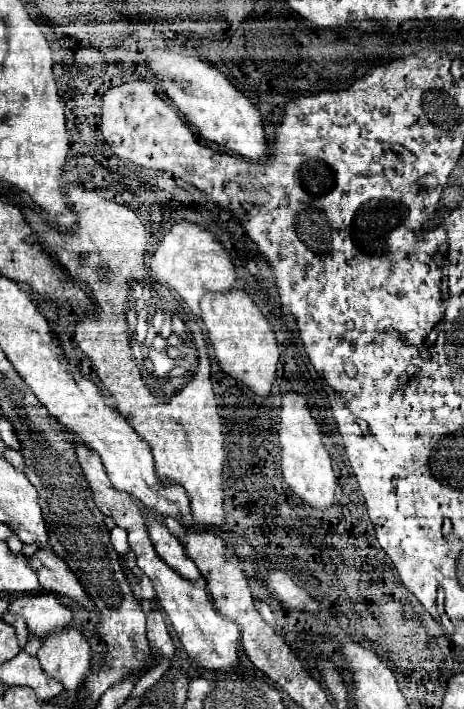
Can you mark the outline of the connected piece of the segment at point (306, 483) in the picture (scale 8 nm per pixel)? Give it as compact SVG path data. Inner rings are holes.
M282 393L280 403L280 445L282 445L282 475L284 481L292 487L292 491L304 499L314 509L328 509L334 505L334 489L336 489L336 477L330 465L330 455L322 445L320 427L310 415L310 407L306 399L298 393Z

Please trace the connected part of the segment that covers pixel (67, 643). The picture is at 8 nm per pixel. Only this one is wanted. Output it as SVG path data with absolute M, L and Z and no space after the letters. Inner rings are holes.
M76 627L58 629L58 633L44 637L36 657L44 673L62 681L64 689L70 693L76 693L90 675L90 645Z

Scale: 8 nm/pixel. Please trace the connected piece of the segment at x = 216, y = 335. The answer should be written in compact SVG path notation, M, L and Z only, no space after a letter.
M232 289L230 293L206 293L200 301L200 309L222 371L236 381L250 385L254 393L264 395L264 389L268 391L276 381L276 369L272 369L272 365L278 365L280 355L270 321L242 289Z

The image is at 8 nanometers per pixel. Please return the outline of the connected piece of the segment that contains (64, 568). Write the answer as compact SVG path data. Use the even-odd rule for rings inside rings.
M38 549L30 557L30 565L38 569L38 579L44 591L66 595L76 603L82 603L88 611L94 611L92 599L84 593L84 587L68 569L68 565L52 551L52 549Z

